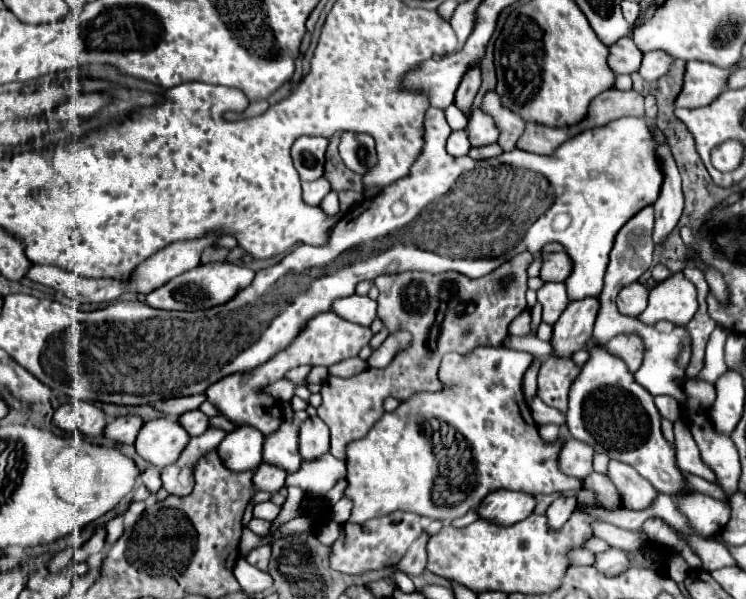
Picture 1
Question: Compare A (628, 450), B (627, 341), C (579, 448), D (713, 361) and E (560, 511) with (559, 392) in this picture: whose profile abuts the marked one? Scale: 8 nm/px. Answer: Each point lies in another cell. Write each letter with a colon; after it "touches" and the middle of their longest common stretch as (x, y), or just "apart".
A: touches (569, 390)
B: apart
C: apart
D: apart
E: apart

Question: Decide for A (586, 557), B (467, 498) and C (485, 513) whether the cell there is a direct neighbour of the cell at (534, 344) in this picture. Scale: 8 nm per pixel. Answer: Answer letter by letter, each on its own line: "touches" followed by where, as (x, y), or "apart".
A: apart
B: touches (519, 350)
C: apart

